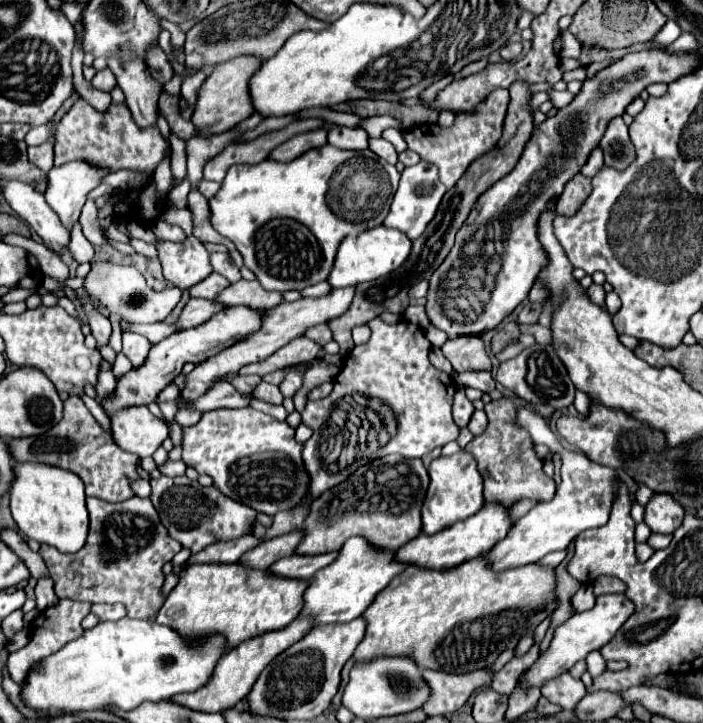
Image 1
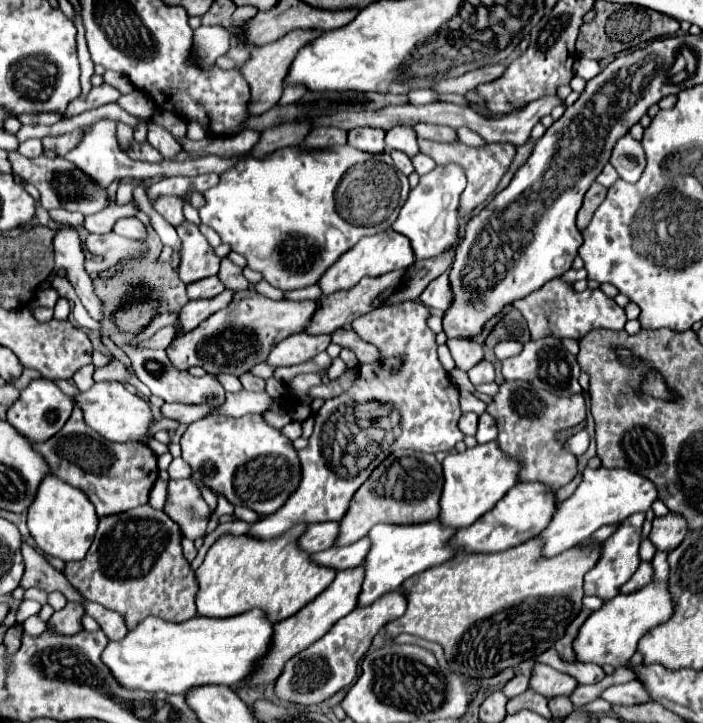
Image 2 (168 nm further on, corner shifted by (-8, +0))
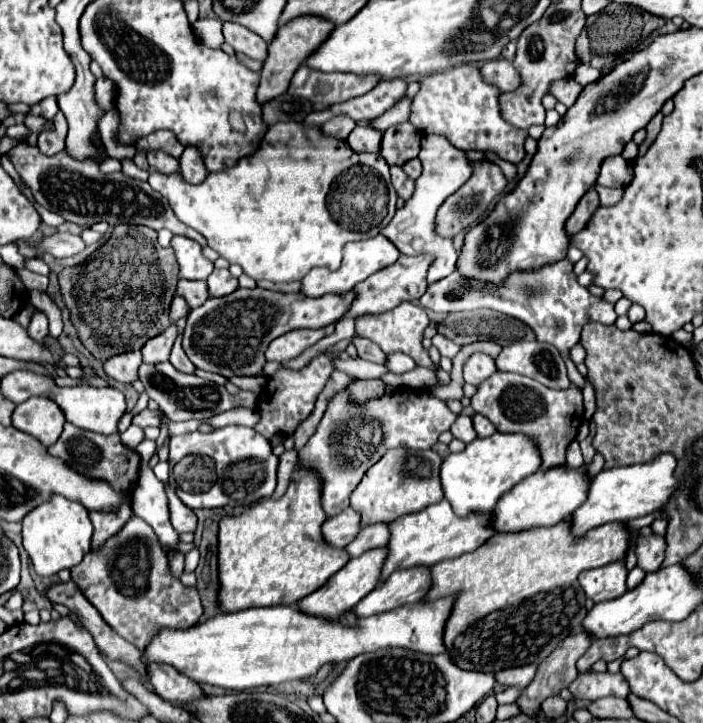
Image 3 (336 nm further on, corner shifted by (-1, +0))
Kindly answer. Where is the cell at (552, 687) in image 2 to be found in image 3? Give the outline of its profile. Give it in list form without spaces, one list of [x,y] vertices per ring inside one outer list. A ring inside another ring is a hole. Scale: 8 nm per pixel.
[[[535,663],[525,665],[525,667],[509,667],[509,669],[497,673],[497,683],[505,685],[505,687],[513,685],[513,687],[525,689],[533,681],[535,673],[537,673],[537,665]]]

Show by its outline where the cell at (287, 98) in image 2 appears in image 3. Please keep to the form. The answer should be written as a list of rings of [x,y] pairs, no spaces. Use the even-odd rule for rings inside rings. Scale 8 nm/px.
[[[301,65],[295,71],[287,93],[311,99],[315,109],[323,109],[327,105],[359,97],[371,91],[377,83],[379,79],[375,75],[359,77],[351,73],[321,73]]]

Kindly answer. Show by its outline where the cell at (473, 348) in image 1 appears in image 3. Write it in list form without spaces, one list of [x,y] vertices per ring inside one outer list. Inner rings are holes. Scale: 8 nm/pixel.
[[[435,335],[431,341],[433,341],[433,345],[439,349],[439,353],[441,353],[443,357],[453,359],[453,357],[455,357],[455,355],[461,351],[461,347],[459,347],[457,343],[453,343],[453,341],[445,339],[443,335]]]

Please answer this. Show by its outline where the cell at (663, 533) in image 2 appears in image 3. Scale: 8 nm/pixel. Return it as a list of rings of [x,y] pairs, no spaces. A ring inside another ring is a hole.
[[[651,533],[637,537],[637,565],[643,571],[657,571],[665,557],[665,535]]]

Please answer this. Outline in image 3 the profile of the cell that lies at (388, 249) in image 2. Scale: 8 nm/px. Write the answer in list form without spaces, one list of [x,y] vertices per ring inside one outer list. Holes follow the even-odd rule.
[[[377,235],[369,241],[357,241],[357,243],[347,243],[345,251],[343,251],[343,263],[337,271],[329,271],[327,267],[313,267],[301,281],[301,293],[309,295],[309,297],[321,297],[327,293],[335,293],[341,295],[345,291],[351,291],[353,285],[365,281],[369,275],[385,269],[387,265],[391,265],[401,253],[397,251],[397,247],[393,247],[393,243],[389,243],[389,239],[385,239],[385,235]]]

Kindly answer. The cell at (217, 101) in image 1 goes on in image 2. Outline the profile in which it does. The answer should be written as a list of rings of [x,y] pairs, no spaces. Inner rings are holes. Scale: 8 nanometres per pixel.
[[[314,29],[312,31],[292,31],[274,43],[252,49],[252,57],[242,67],[242,75],[248,79],[250,89],[252,89],[252,99],[250,99],[250,113],[252,115],[260,115],[260,113],[272,109],[280,101],[280,95],[284,89],[284,79],[288,75],[288,69],[290,69],[294,57],[298,55],[298,51],[302,47],[312,43],[318,35],[322,35],[322,31],[314,31]]]

